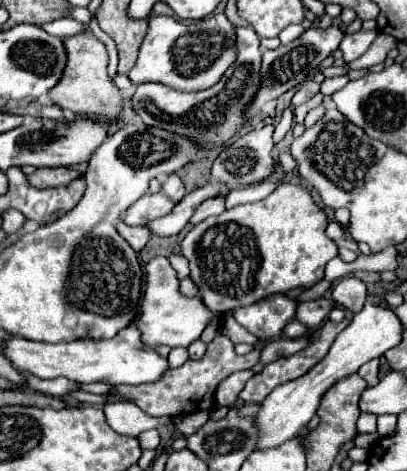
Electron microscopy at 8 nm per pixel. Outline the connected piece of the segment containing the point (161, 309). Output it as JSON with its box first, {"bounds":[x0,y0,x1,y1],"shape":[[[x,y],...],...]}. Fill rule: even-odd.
{"bounds":[136,257,212,347],"shape":[[[154,257],[150,263],[144,265],[146,271],[146,291],[140,305],[140,315],[136,319],[138,329],[142,331],[142,343],[148,347],[168,345],[168,347],[188,347],[192,341],[196,341],[208,321],[212,319],[212,311],[202,305],[200,297],[184,297],[178,289],[176,271],[172,269],[170,261],[166,257]]]}

